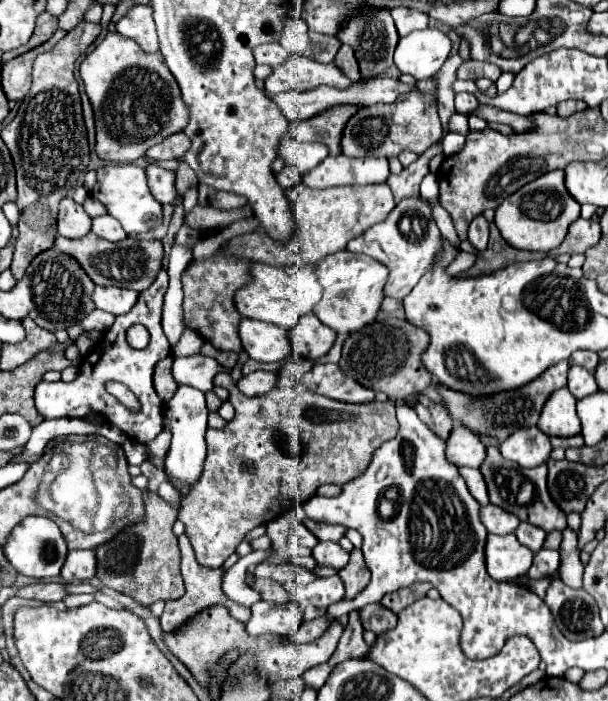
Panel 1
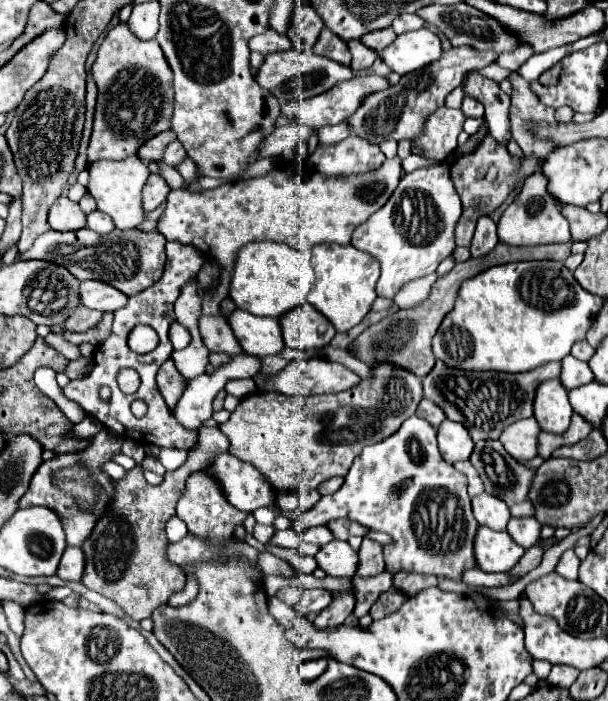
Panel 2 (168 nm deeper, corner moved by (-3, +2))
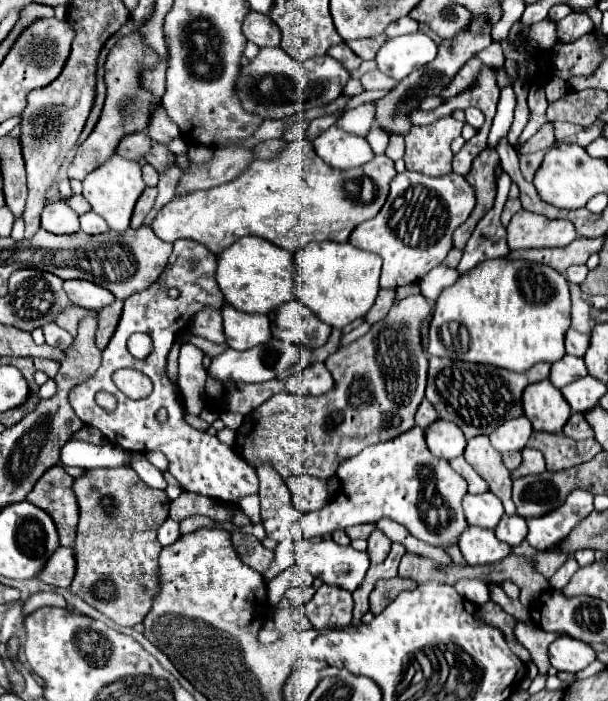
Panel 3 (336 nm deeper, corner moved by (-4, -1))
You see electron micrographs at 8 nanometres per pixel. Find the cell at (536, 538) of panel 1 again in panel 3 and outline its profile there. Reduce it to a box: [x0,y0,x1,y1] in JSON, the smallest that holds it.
[495,515,527,545]

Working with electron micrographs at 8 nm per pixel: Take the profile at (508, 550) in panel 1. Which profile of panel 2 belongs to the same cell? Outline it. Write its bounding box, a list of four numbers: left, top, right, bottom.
[474,526,524,572]

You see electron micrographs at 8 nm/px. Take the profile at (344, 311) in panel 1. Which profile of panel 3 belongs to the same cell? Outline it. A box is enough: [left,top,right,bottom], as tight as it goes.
[293,241,381,329]

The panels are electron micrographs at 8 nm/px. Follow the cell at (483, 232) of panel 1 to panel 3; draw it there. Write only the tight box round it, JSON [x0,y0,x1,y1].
[457,173,511,273]

